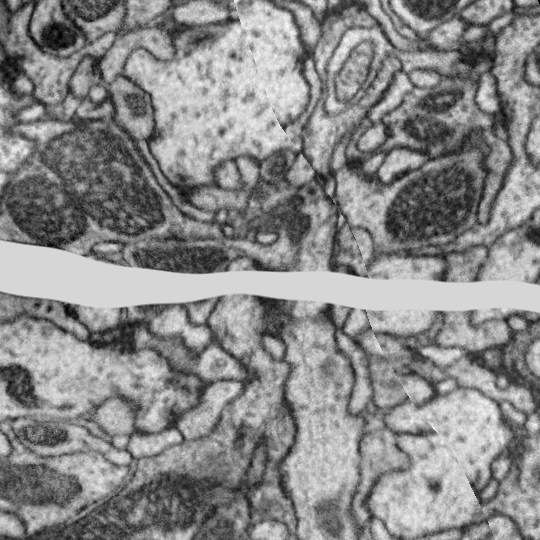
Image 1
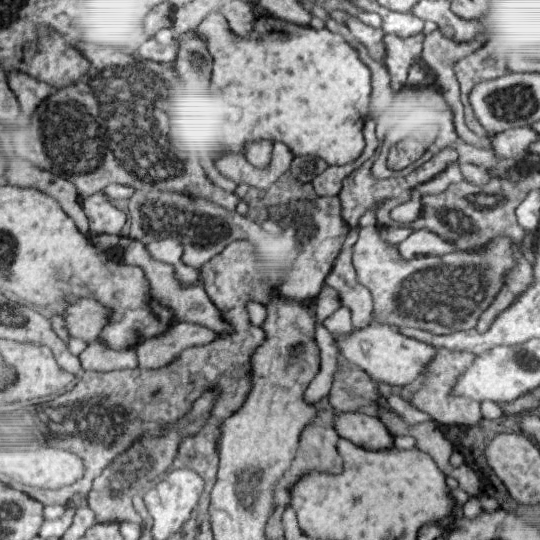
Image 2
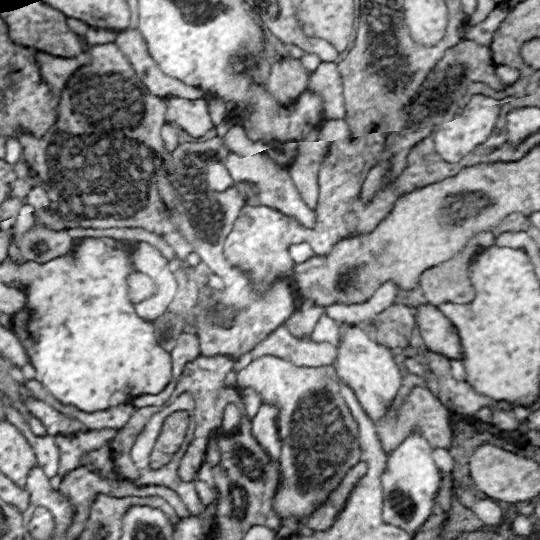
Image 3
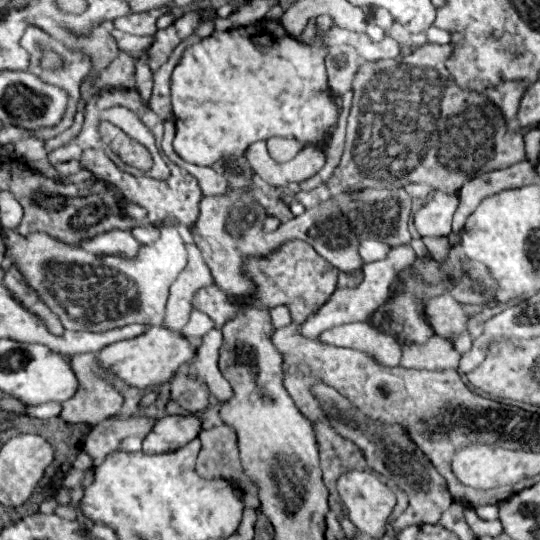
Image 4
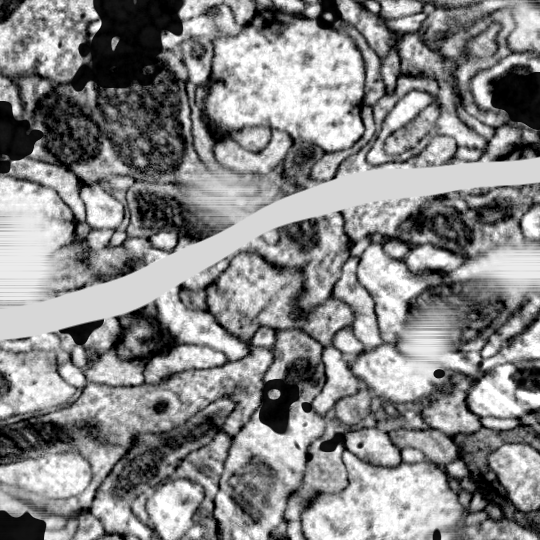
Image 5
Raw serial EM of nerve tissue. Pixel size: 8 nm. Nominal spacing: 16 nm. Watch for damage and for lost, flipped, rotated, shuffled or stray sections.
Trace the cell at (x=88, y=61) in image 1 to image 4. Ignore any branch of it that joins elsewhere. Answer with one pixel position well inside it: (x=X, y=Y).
(x=379, y=17)

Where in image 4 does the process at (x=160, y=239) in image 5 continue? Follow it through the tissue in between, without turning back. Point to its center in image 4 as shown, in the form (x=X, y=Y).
(x=370, y=251)

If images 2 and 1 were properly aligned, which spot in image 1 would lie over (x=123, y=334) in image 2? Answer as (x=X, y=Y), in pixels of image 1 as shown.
(x=159, y=415)

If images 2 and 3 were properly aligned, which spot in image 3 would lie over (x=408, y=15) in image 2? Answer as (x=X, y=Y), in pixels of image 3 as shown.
(x=39, y=462)

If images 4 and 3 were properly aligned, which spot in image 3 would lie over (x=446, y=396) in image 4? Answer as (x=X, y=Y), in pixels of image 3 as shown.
(x=364, y=67)

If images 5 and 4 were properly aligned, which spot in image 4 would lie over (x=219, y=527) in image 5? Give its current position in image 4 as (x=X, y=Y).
(x=322, y=520)

